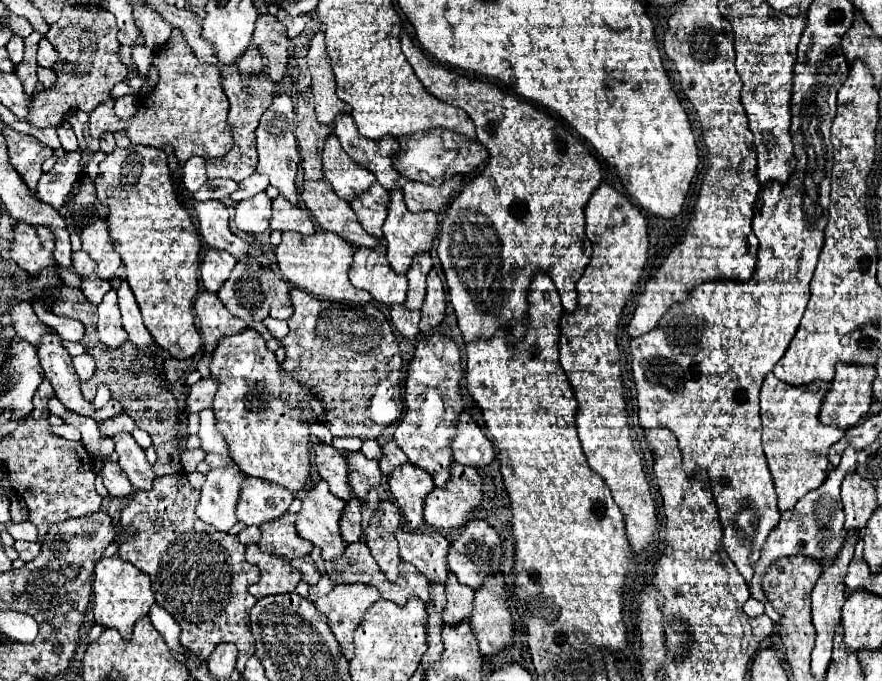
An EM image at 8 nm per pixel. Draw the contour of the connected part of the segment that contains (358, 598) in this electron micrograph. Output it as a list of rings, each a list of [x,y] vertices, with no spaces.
[[[337,585],[325,597],[315,601],[317,609],[329,617],[329,627],[341,643],[345,659],[353,657],[353,633],[363,621],[367,607],[381,599],[379,589],[373,585]]]

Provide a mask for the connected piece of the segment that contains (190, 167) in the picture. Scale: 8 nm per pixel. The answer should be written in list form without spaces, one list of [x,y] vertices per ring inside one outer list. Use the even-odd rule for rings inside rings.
[[[191,157],[185,165],[183,165],[183,183],[185,187],[195,193],[201,189],[201,185],[207,181],[205,177],[205,161],[199,157]]]

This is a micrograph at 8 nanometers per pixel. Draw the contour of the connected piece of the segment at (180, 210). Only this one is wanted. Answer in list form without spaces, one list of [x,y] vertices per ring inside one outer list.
[[[131,145],[127,149],[117,147],[113,153],[105,155],[105,159],[99,163],[95,189],[99,201],[103,201],[103,205],[109,207],[107,215],[109,235],[113,239],[115,251],[121,255],[121,261],[125,265],[127,273],[125,279],[139,303],[145,327],[149,329],[157,345],[167,349],[171,357],[175,359],[193,357],[201,347],[201,335],[195,329],[195,317],[193,317],[193,301],[199,291],[197,271],[199,271],[201,237],[191,221],[189,211],[175,197],[165,151],[143,145]]]

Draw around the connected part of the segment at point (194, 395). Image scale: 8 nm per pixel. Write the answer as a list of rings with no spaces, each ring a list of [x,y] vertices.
[[[213,377],[201,379],[199,383],[189,387],[189,395],[187,395],[187,409],[189,413],[199,413],[203,409],[209,409],[213,403],[217,391],[217,381]]]

